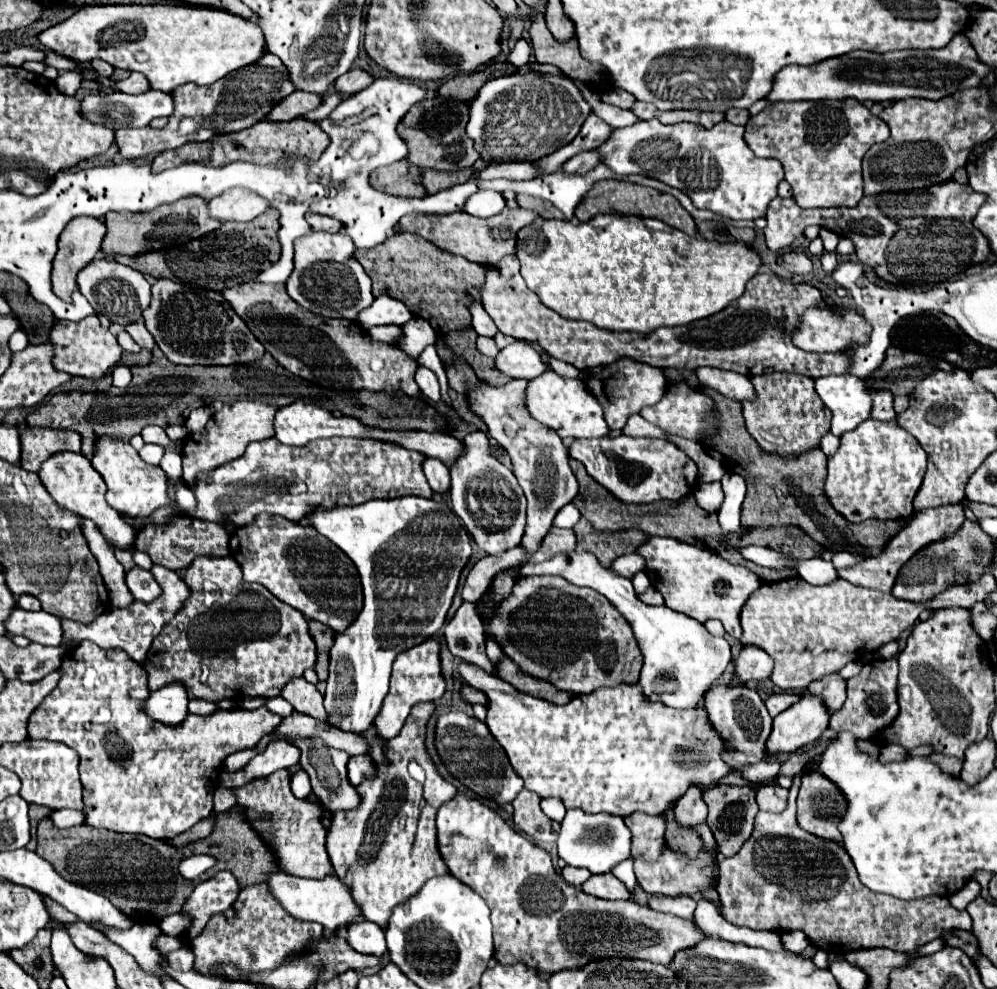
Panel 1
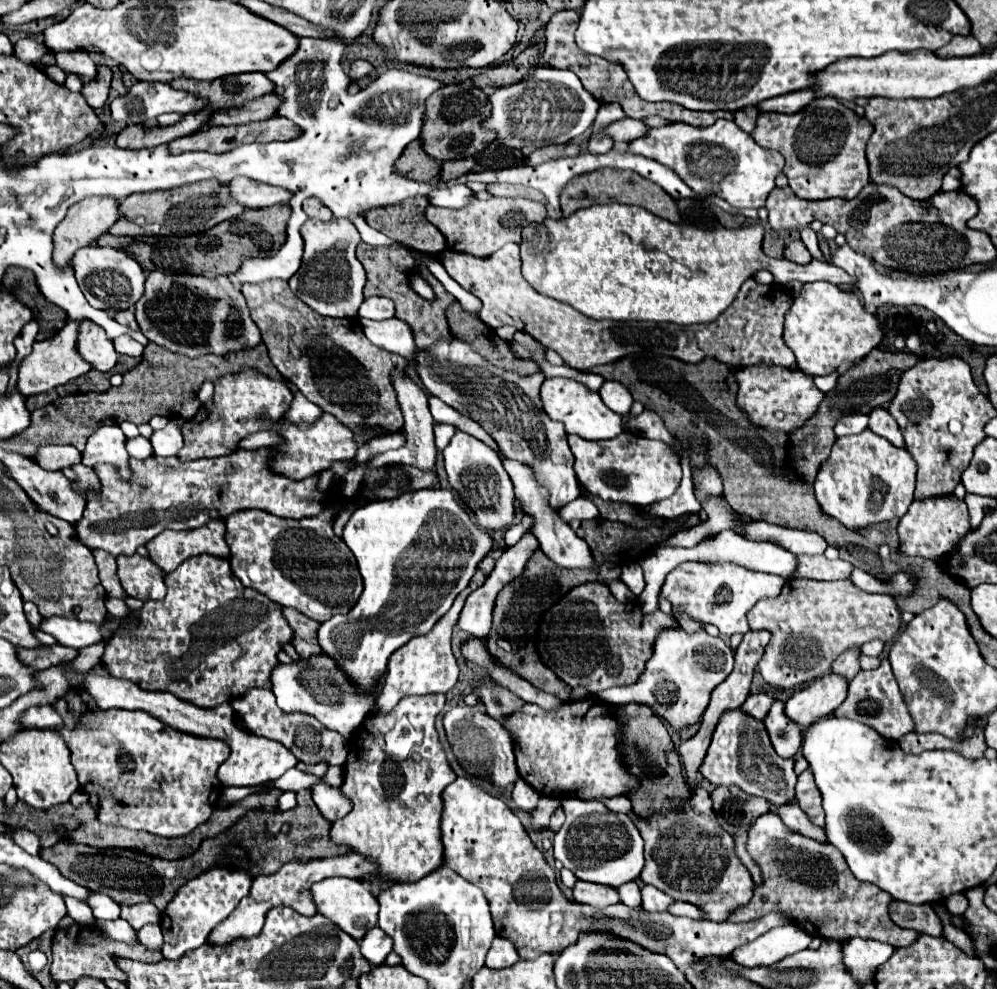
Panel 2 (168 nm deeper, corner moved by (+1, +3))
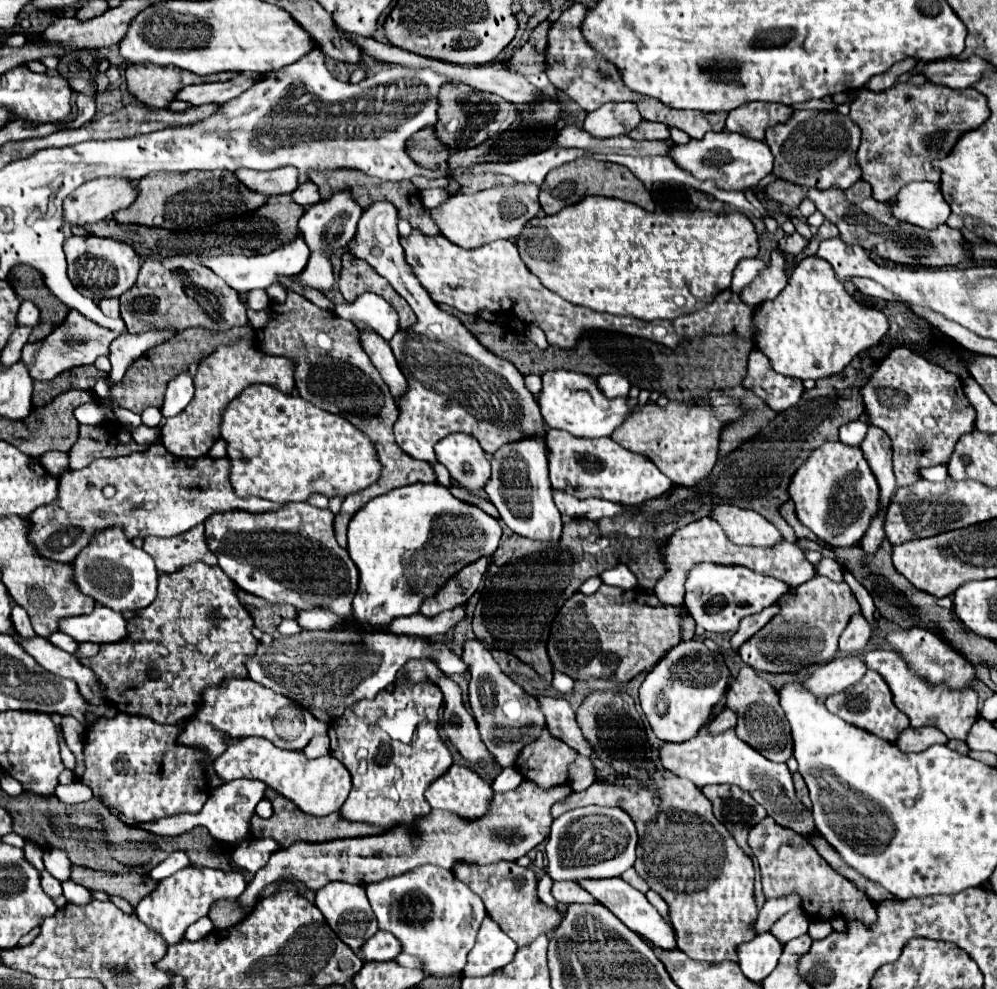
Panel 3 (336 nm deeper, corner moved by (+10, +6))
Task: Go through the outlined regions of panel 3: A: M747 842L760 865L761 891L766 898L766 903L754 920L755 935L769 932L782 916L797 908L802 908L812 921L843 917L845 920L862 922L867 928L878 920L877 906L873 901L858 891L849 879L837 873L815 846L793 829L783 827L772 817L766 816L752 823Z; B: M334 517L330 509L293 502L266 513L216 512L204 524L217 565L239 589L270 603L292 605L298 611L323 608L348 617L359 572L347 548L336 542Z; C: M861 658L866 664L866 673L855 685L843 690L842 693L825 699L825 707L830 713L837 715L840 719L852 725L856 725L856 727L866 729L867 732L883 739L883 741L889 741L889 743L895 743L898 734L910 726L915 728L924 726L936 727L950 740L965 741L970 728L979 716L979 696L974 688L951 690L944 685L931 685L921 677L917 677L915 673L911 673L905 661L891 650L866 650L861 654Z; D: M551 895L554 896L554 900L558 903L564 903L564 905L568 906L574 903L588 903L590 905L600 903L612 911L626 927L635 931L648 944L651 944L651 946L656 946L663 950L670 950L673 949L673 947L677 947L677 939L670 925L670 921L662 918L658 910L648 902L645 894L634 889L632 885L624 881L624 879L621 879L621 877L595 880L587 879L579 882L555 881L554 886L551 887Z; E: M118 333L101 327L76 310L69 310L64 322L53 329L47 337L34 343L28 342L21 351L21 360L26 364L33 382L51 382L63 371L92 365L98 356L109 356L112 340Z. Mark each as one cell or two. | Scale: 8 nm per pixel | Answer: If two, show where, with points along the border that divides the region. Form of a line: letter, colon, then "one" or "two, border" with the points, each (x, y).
A: two, border (766, 899), (794, 893), (799, 898), (801, 907)
B: one
C: two, border (867, 670), (873, 669), (883, 678), (891, 692), (893, 702), (909, 719), (911, 725)
D: two, border (579, 882), (588, 891), (599, 902)
E: one

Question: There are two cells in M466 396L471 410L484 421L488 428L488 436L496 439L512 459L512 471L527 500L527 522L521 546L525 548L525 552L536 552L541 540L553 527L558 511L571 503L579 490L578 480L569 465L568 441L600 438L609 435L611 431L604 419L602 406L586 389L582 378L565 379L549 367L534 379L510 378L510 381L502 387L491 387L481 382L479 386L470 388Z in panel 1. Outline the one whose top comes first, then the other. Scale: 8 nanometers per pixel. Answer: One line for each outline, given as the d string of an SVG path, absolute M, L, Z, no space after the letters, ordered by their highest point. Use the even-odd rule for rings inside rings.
M549 367L544 373L528 380L523 404L536 422L555 431L566 443L573 439L604 437L611 431L604 419L602 406L586 389L584 380L562 378Z
M510 378L502 387L491 387L481 382L467 393L470 408L484 421L488 436L496 439L512 459L512 471L527 500L527 522L521 546L525 552L536 552L558 511L576 497L579 484L569 465L568 443L555 431L536 422L525 410L523 399L528 380Z

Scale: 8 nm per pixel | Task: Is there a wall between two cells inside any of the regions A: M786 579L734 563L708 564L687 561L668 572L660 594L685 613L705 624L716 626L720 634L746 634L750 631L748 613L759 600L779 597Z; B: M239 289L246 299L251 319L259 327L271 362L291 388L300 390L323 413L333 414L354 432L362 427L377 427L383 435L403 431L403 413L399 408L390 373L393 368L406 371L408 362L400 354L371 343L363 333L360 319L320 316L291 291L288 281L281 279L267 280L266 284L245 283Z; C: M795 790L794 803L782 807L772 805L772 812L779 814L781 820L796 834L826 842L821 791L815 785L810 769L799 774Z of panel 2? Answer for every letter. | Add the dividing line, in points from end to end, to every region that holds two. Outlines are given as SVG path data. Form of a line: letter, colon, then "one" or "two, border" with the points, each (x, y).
A: one
B: one
C: two, border (795, 801), (800, 809), (817, 826), (823, 827)

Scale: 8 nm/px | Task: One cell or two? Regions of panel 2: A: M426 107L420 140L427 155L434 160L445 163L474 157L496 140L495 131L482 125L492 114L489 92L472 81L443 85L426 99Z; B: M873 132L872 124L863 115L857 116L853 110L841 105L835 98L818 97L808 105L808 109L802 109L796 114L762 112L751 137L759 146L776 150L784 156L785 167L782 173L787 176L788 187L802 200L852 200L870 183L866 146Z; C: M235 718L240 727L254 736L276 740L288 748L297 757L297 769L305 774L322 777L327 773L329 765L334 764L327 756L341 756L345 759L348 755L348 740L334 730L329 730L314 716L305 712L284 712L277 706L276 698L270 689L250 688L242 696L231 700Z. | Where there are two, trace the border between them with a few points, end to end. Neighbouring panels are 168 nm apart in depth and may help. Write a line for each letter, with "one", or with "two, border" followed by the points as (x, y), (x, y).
A: one
B: one
C: two, border (299, 763), (325, 762), (328, 765)

